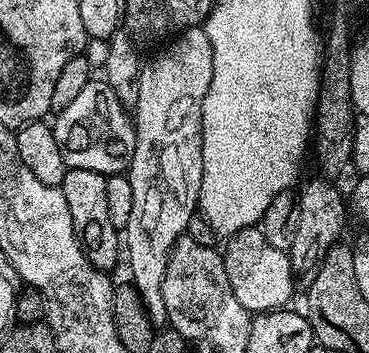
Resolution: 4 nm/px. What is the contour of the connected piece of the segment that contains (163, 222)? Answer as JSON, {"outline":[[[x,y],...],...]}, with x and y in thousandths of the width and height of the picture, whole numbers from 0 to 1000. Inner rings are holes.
{"outline":[[[545,74],[493,85],[447,136],[428,164],[385,184],[377,215],[377,283],[366,295],[371,405],[344,484],[366,569],[333,654],[355,805],[382,830],[393,881],[425,918],[450,909],[436,819],[458,720],[539,595],[550,283],[577,212],[577,139]]]}

